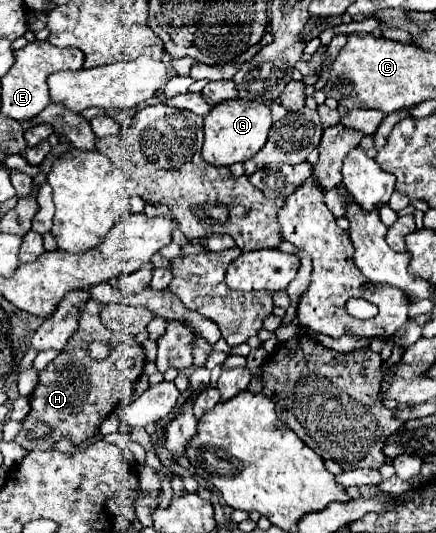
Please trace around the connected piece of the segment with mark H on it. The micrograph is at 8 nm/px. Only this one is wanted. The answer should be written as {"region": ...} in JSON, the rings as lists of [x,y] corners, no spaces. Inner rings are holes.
{"region":[[[88,299],[80,305],[78,329],[68,339],[62,353],[38,375],[38,387],[30,397],[30,413],[24,419],[24,431],[30,433],[36,429],[36,423],[44,423],[50,427],[50,433],[42,439],[30,439],[28,435],[16,435],[16,443],[20,443],[26,451],[34,449],[52,449],[54,441],[60,437],[70,437],[76,445],[94,435],[100,423],[120,405],[122,399],[132,397],[134,385],[142,375],[142,367],[146,363],[144,347],[136,343],[134,335],[116,333],[102,325],[100,311],[102,303],[96,299]],[[102,341],[112,345],[112,351],[106,359],[94,361],[88,353],[90,343]]]}

